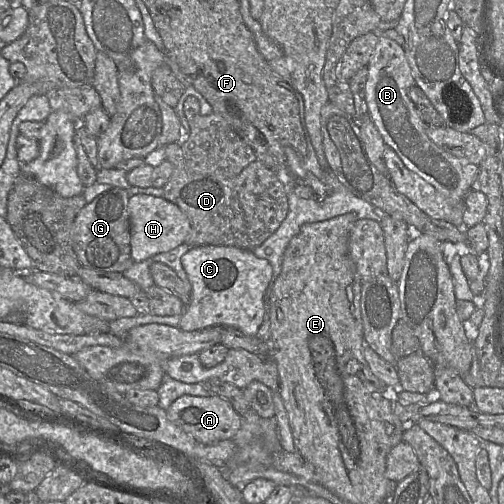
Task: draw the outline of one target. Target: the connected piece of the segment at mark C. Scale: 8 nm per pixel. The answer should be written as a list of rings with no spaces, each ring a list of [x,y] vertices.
[[[197,246],[191,248],[181,258],[182,266],[191,283],[191,297],[181,315],[179,329],[192,332],[213,326],[233,327],[248,336],[255,336],[265,314],[265,294],[273,275],[271,264],[258,258],[252,250],[235,246]]]

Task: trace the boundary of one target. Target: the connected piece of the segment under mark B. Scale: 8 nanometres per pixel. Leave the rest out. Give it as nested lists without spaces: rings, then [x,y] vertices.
[[[381,35],[369,61],[368,78],[363,92],[365,110],[385,144],[392,148],[407,169],[418,174],[438,192],[451,199],[464,199],[471,191],[478,165],[459,159],[437,146],[427,135],[427,124],[421,119],[408,90],[415,85],[403,46]]]

